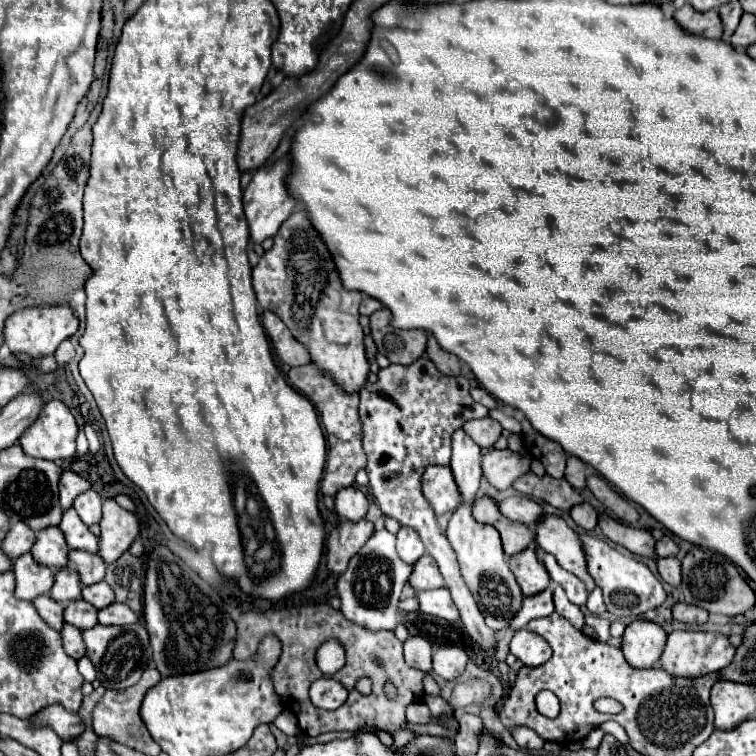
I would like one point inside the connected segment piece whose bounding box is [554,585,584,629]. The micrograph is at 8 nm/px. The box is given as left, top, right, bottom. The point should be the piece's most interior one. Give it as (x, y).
(563, 606)

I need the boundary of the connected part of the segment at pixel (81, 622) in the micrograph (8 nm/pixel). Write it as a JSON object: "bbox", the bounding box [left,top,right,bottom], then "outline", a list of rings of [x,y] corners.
{"bbox":[64,599,98,631],"outline":[[[84,599],[70,601],[64,607],[64,619],[66,619],[66,623],[72,623],[72,625],[76,625],[82,631],[84,629],[92,629],[98,623],[96,613],[98,613],[98,609],[94,605],[90,605],[88,601],[84,601]]]}

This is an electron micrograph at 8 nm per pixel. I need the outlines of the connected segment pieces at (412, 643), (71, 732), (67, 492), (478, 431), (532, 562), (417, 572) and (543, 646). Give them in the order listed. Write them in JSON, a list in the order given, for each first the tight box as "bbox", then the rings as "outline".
[{"bbox":[404,637,432,673],"outline":[[[408,637],[404,641],[404,659],[410,667],[428,673],[432,669],[432,647],[424,637]]]},{"bbox":[36,705,84,737],"outline":[[[48,705],[36,715],[36,723],[50,725],[58,737],[78,737],[84,733],[84,721],[78,717],[78,713],[72,713],[64,709],[62,705]]]},{"bbox":[60,471,90,509],"outline":[[[64,471],[60,477],[60,505],[62,509],[70,509],[74,503],[74,497],[84,493],[84,489],[90,489],[90,483],[80,477],[74,471]]]},{"bbox":[464,417,502,449],"outline":[[[490,417],[484,419],[472,419],[468,423],[464,423],[464,431],[482,447],[482,449],[490,449],[494,447],[494,443],[498,441],[498,437],[502,435],[502,425]]]},{"bbox":[510,549,550,597],"outline":[[[524,549],[522,553],[510,557],[510,571],[514,573],[526,597],[540,593],[550,583],[548,573],[544,571],[542,563],[536,559],[536,553],[532,549]]]},{"bbox":[410,555,444,591],"outline":[[[430,555],[420,557],[414,563],[414,571],[410,575],[410,585],[416,591],[426,591],[426,589],[440,589],[444,587],[444,579],[440,577],[438,565]]]},{"bbox":[510,629,552,667],"outline":[[[520,629],[514,633],[510,643],[510,653],[528,667],[538,667],[552,657],[550,645],[540,635],[528,629]]]}]

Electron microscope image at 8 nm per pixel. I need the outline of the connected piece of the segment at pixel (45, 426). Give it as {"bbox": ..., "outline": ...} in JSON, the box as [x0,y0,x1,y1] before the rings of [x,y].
{"bbox":[20,401,78,459],"outline":[[[48,401],[36,423],[20,437],[26,455],[38,459],[70,459],[76,453],[78,425],[70,409],[62,401]]]}

